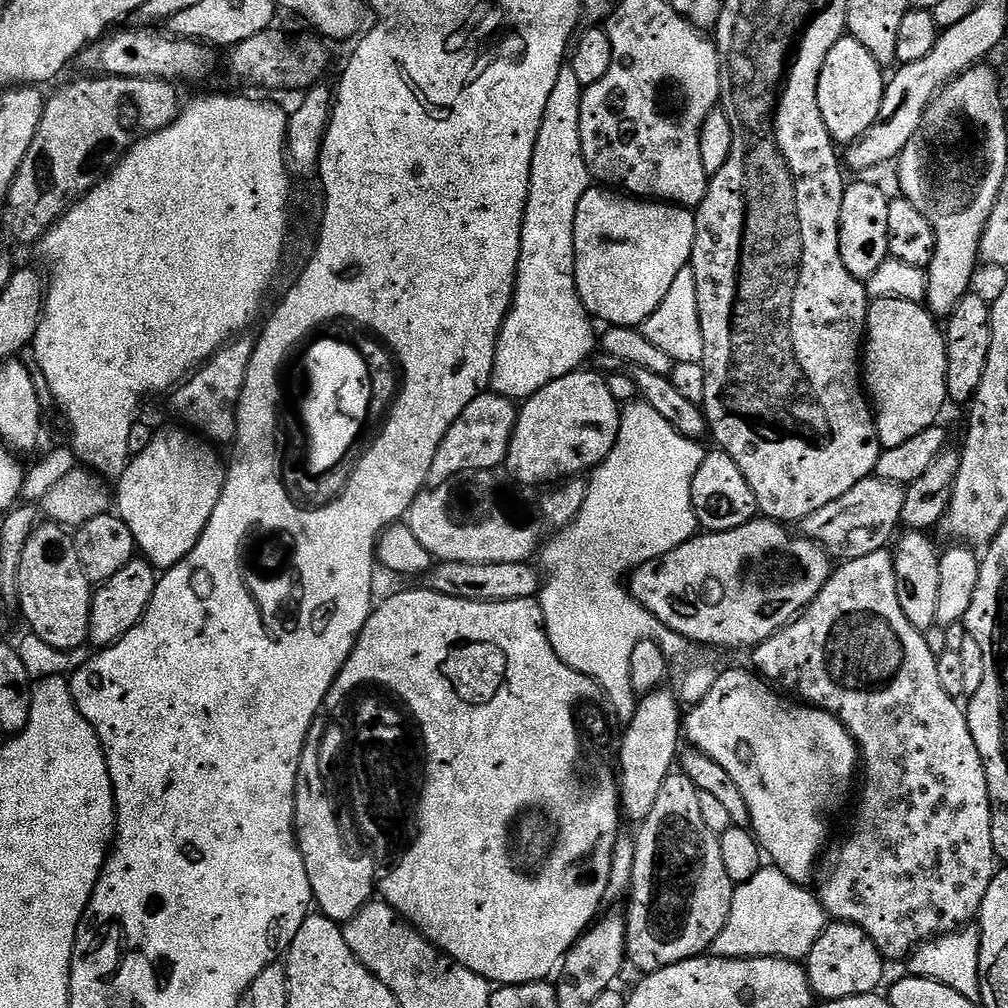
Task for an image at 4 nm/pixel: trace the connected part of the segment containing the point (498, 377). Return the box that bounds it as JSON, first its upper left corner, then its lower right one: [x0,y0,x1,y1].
[490,66,598,402]

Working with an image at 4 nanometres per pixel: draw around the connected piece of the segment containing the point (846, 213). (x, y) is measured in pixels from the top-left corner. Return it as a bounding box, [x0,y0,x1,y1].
[840,178,890,282]

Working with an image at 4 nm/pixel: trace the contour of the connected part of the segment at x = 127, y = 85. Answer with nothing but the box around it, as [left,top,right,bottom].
[4,74,182,245]

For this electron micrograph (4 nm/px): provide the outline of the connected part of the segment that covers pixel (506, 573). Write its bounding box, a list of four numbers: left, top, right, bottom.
[427,562,542,602]

